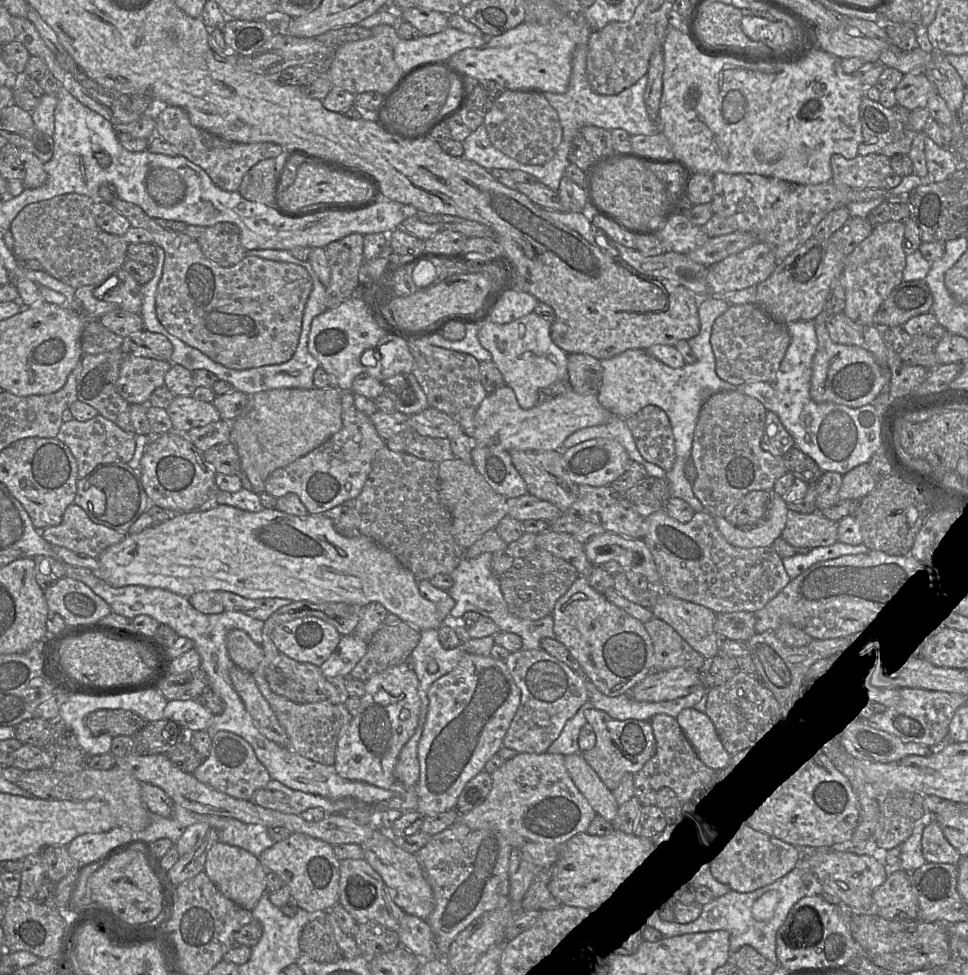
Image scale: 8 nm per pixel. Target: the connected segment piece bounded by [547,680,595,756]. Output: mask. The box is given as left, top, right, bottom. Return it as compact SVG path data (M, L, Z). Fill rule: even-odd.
M588 680L586 681L586 687L589 692L589 700L578 710L574 717L566 722L559 737L548 748L548 753L562 754L565 756L580 752L578 737L581 728L588 723L585 717L585 711L593 707L593 686L595 687L592 682Z

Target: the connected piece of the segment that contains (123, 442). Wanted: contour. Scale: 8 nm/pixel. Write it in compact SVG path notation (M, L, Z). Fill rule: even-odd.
M98 414L87 421L72 419L63 422L56 437L70 449L76 459L78 479L81 479L100 464L128 463L135 452L135 436Z

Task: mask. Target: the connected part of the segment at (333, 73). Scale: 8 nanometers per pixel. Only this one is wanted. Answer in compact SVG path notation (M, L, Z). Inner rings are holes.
M381 24L371 29L372 36L369 38L349 41L337 48L327 75L333 86L355 95L363 92L378 92L383 97L398 83L407 70L401 70L393 57L394 46L400 38L396 26Z

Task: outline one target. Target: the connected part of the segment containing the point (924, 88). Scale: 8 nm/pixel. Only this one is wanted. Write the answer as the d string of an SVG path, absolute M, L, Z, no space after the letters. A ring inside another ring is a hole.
M924 73L905 74L894 90L897 103L910 111L927 107L928 98L935 91L935 85Z

